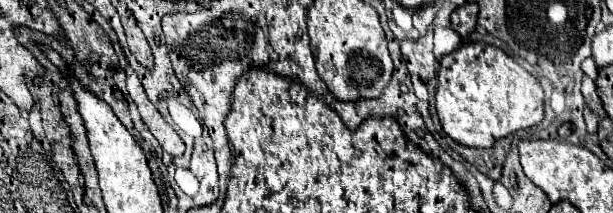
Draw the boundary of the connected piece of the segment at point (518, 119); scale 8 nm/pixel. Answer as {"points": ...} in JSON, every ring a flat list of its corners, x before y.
{"points":[[473,41,473,43,463,43,457,51,445,55,441,59,441,69,437,73,437,115,441,119,443,131,457,143,467,145,467,147,479,147,479,149,489,149,493,143,513,131,533,127,543,121,543,89,539,81,525,71,515,59,511,59,507,53,501,49]]}

